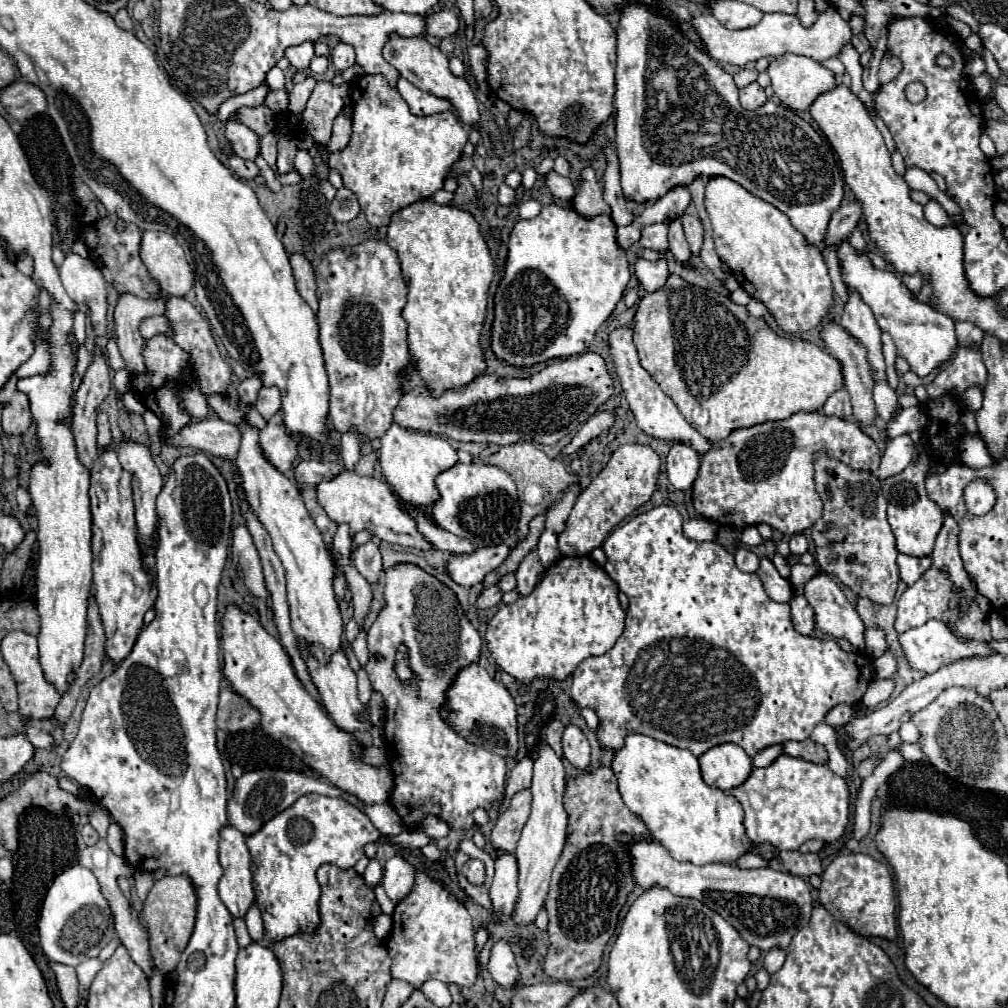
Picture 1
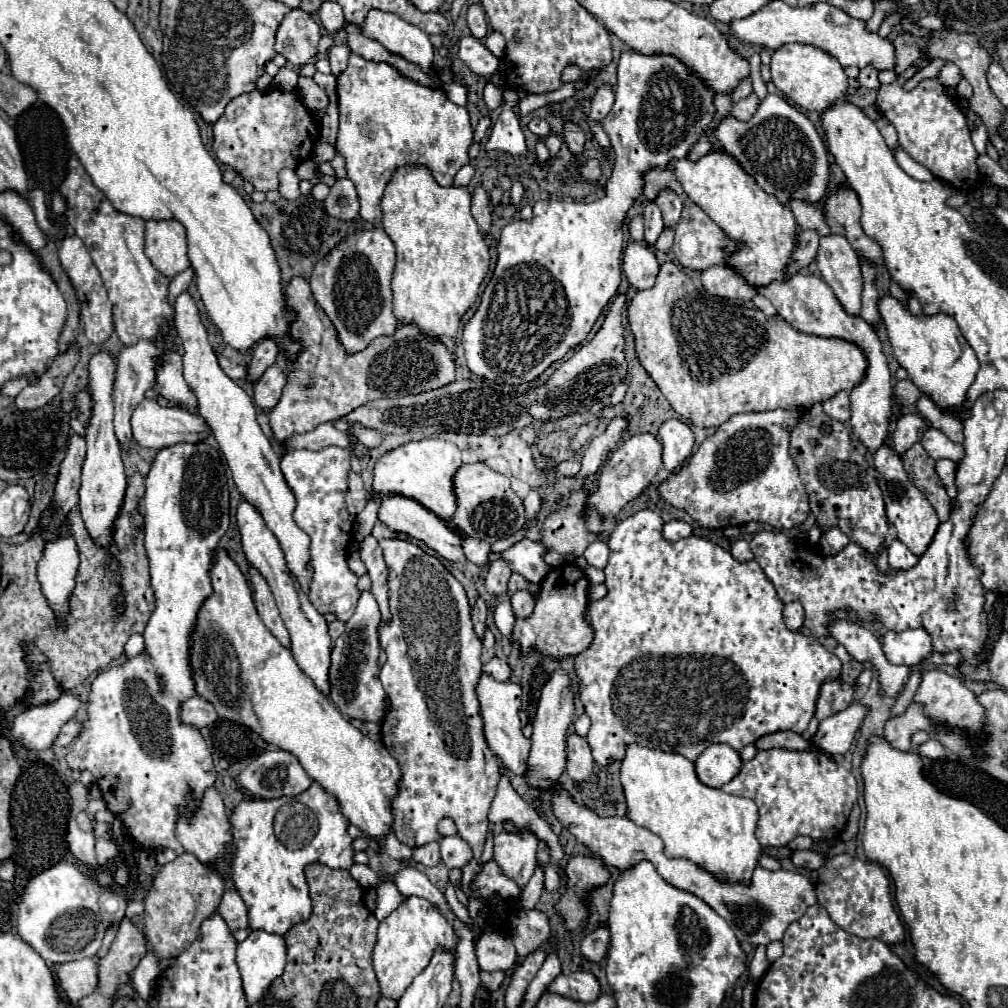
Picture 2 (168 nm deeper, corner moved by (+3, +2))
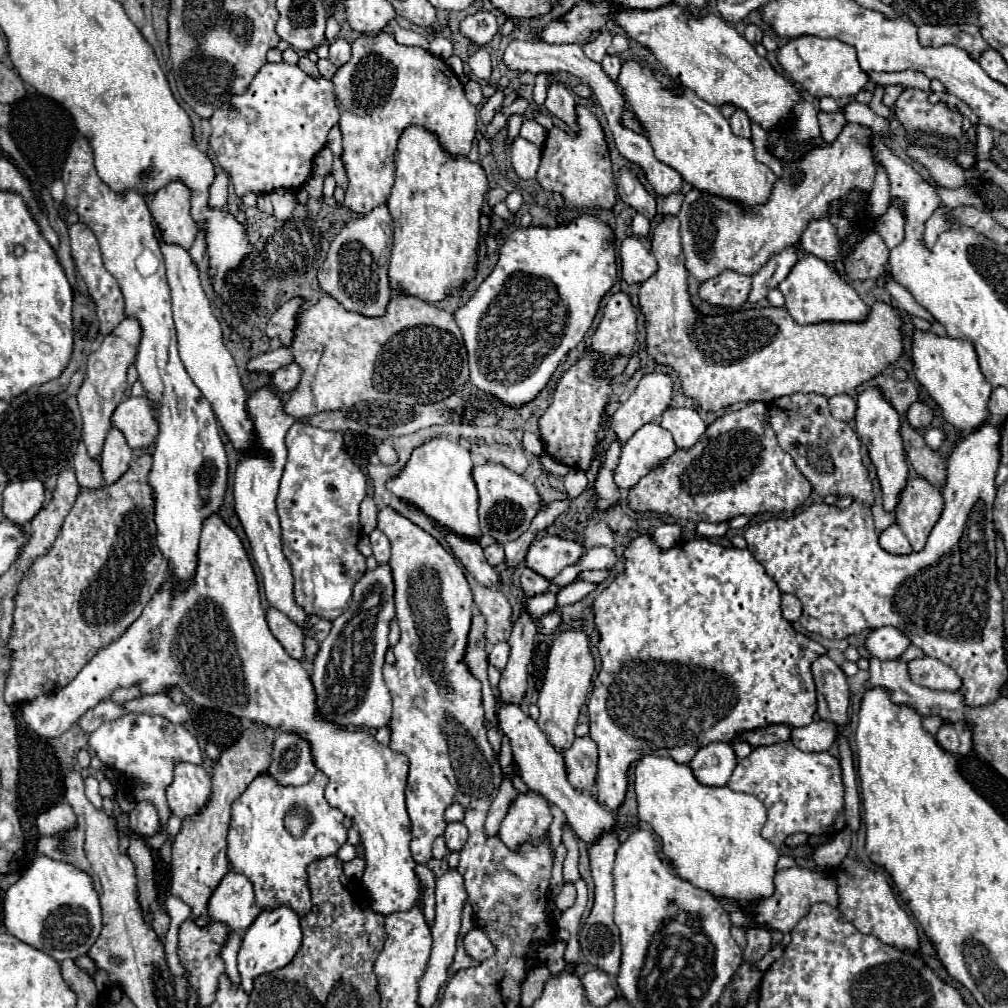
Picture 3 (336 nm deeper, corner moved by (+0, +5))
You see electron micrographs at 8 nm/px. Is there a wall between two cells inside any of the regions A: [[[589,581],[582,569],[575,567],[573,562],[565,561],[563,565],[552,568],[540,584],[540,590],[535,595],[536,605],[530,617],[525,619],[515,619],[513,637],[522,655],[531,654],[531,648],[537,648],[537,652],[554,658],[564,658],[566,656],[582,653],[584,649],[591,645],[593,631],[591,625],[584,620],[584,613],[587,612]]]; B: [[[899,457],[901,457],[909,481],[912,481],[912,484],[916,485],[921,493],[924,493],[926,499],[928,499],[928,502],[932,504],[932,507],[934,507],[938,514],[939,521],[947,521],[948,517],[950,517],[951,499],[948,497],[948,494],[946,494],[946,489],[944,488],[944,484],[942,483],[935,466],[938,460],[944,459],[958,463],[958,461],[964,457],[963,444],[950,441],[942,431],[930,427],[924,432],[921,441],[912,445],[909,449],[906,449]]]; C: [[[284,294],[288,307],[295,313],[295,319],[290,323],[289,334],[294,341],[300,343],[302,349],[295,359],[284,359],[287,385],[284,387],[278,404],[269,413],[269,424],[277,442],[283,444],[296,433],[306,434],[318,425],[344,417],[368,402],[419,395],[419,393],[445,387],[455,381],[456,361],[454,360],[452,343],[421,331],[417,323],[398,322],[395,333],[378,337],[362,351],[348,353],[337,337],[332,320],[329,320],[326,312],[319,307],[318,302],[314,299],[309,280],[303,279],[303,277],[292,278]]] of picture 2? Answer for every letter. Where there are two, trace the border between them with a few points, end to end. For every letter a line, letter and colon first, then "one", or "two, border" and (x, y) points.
A: one
B: two, border (919, 442), (926, 452), (936, 462)
C: one

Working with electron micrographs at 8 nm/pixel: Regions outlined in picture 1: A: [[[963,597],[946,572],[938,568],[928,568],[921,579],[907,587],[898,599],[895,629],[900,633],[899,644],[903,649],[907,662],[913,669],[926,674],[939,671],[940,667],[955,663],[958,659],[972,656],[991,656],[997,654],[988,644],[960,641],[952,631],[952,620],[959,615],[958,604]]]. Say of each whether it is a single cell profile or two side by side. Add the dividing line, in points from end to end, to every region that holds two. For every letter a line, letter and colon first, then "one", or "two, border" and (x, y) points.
A: two, border (950, 627), (939, 618), (929, 618), (918, 626), (911, 627), (900, 634)

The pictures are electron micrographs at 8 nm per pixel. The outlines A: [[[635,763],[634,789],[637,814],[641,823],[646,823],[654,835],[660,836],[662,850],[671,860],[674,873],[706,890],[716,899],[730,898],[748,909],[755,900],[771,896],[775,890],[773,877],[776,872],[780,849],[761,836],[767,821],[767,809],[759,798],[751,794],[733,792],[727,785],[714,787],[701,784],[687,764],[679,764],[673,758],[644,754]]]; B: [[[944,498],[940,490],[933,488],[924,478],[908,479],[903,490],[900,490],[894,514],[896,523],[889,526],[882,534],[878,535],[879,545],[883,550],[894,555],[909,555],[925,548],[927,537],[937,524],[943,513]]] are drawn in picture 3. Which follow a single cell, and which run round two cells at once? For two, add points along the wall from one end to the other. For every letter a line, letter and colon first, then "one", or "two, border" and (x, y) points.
A: one
B: two, border (897, 523), (905, 537), (914, 551)

